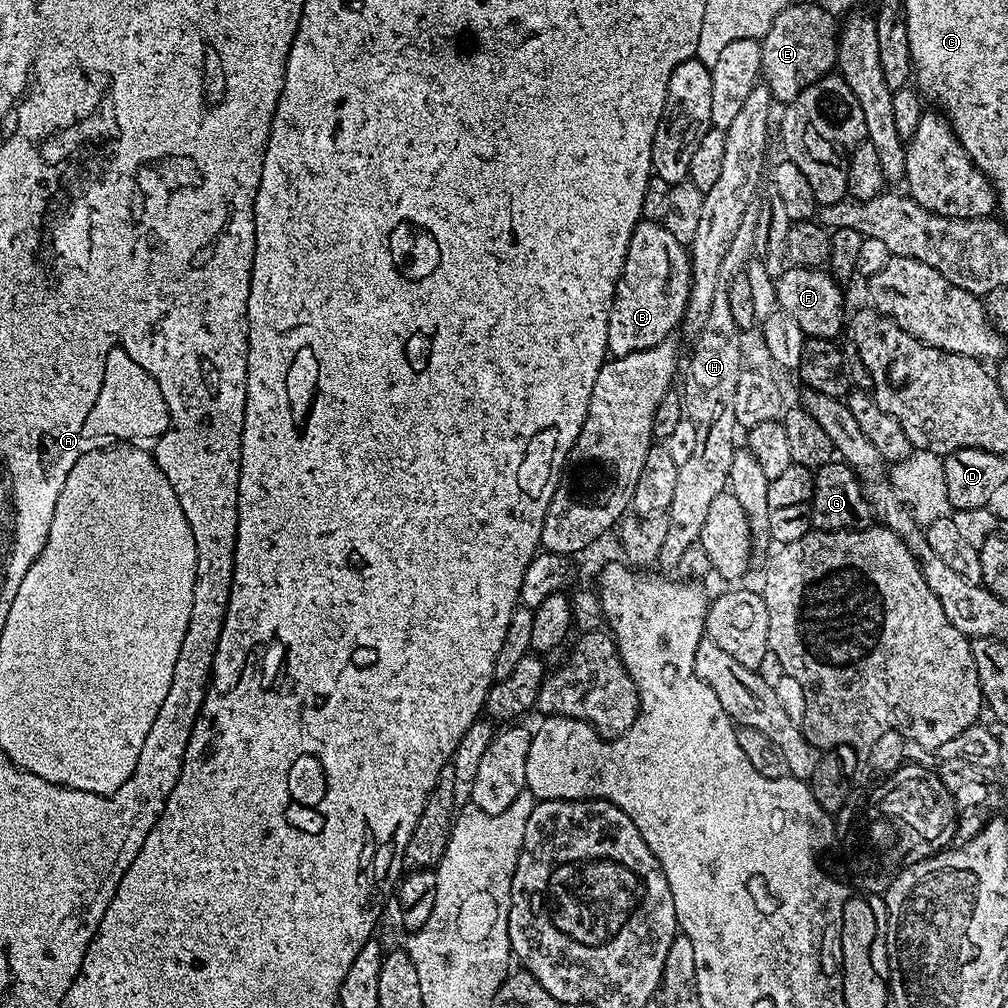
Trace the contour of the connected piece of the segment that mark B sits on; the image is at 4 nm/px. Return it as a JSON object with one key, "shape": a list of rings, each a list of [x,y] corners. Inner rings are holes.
{"shape":[[[641,219],[636,228],[632,231],[632,237],[628,243],[628,249],[626,250],[626,258],[624,259],[624,265],[622,266],[622,274],[618,278],[616,283],[616,293],[612,299],[612,309],[608,315],[608,350],[613,357],[625,356],[631,352],[641,352],[647,348],[653,348],[658,346],[658,342],[669,339],[673,335],[672,331],[677,331],[677,328],[681,325],[684,318],[684,308],[688,305],[688,295],[692,289],[692,266],[690,263],[690,252],[685,245],[678,242],[678,238],[674,238],[674,234],[670,234],[670,230],[664,228],[663,223]]]}

